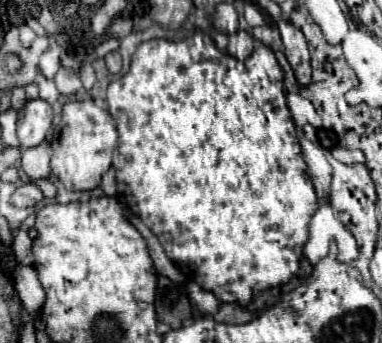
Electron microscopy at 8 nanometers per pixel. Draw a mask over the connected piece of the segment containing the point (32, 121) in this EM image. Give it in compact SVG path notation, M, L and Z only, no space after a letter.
M44 99L26 101L26 105L18 111L16 127L18 127L18 139L22 149L40 145L52 127L50 103Z

